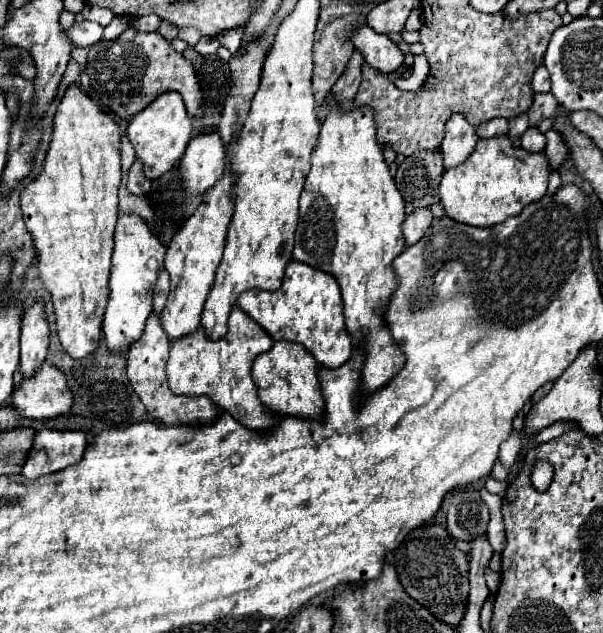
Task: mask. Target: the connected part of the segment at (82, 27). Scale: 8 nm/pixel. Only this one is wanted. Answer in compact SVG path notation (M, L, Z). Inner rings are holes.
M83 21L83 23L75 23L65 33L67 33L67 37L69 37L73 47L91 47L93 43L97 43L101 39L103 27L99 23Z

